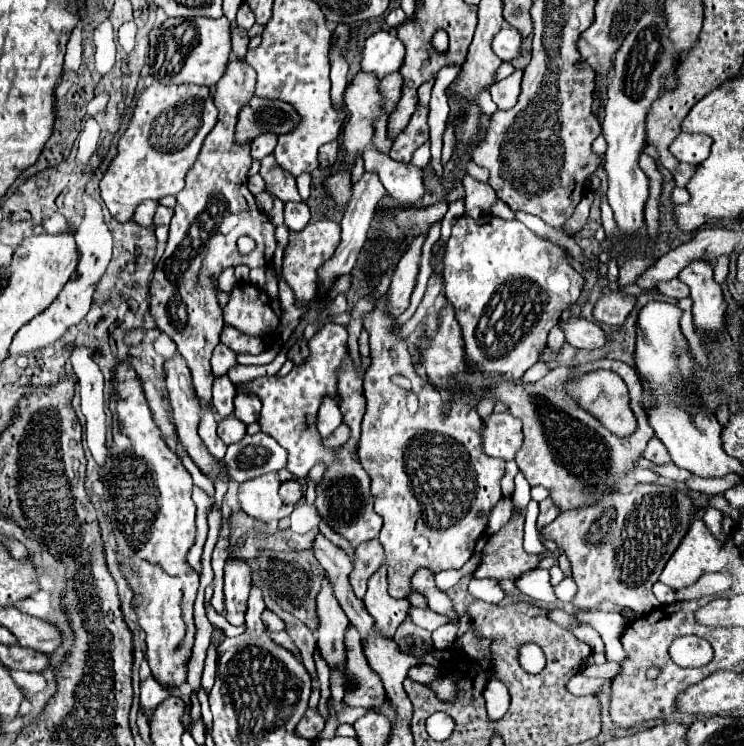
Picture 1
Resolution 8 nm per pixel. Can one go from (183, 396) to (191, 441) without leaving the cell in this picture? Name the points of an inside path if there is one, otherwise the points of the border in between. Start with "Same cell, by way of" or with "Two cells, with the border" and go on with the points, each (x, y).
Same cell, by way of (190, 418)

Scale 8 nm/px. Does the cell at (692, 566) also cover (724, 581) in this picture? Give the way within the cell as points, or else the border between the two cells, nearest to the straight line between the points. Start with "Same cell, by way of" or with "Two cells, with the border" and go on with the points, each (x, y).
Two cells, with the border (676, 591), (687, 588), (692, 584), (695, 584), (704, 574), (720, 572)

